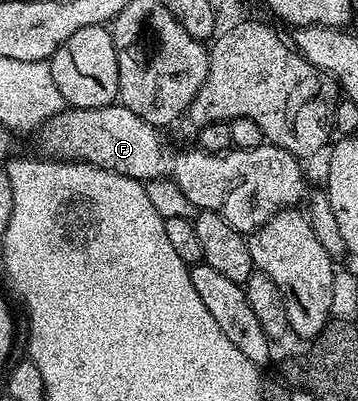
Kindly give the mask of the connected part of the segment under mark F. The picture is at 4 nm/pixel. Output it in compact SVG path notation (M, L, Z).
M111 104L104 108L84 108L83 110L75 110L73 108L64 108L60 113L51 118L45 126L41 127L40 135L42 134L42 150L46 154L51 154L54 158L67 158L70 162L91 162L91 167L94 170L107 170L113 174L119 174L125 178L137 178L139 182L143 184L150 184L153 178L171 178L172 181L178 185L178 190L187 198L188 201L194 205L194 208L198 210L211 210L216 212L220 216L224 216L224 220L228 220L228 224L232 224L232 228L236 228L242 234L247 236L254 233L255 230L259 230L266 221L272 216L276 216L282 210L289 210L297 207L302 197L306 194L306 174L302 171L303 163L294 155L289 154L284 148L279 146L272 146L269 144L263 144L252 148L251 150L239 150L237 148L231 148L224 154L209 154L203 150L197 148L191 148L191 150L177 150L174 146L169 146L168 143L162 139L163 131L159 127L148 124L148 120L144 120L140 116L136 116L136 112L132 112L126 106L121 104Z

